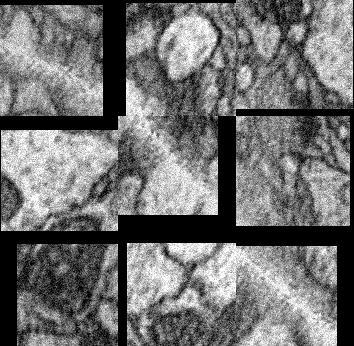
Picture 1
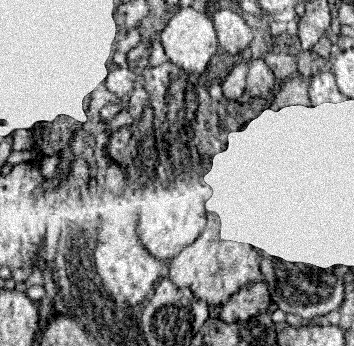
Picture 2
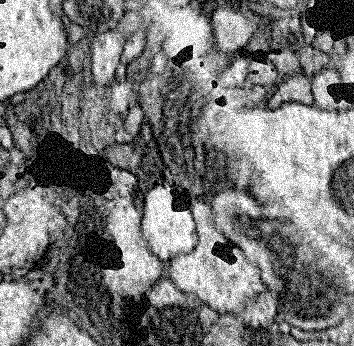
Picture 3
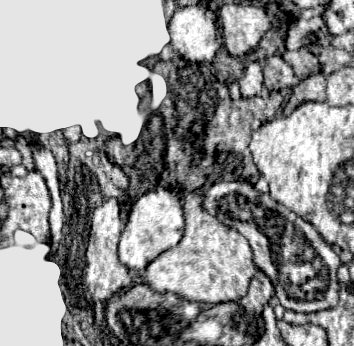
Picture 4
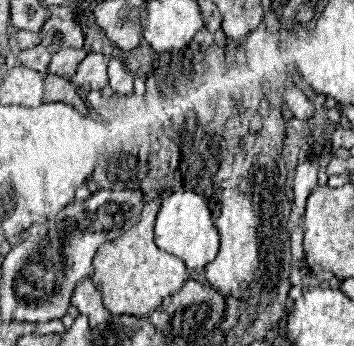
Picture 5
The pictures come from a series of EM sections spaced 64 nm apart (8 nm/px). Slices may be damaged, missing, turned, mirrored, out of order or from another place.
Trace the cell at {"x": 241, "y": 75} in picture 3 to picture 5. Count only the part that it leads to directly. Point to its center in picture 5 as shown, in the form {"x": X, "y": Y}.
{"x": 120, "y": 81}

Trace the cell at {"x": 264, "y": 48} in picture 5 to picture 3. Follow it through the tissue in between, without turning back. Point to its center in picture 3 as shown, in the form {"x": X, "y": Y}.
{"x": 106, "y": 49}

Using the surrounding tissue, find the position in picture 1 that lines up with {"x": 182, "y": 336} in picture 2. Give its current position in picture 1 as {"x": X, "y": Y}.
{"x": 167, "y": 345}

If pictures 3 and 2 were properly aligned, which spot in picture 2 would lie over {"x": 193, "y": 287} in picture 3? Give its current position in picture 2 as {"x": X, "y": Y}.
{"x": 189, "y": 283}

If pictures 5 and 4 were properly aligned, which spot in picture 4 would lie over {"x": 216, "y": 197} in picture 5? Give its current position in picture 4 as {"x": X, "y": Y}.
{"x": 125, "y": 198}

